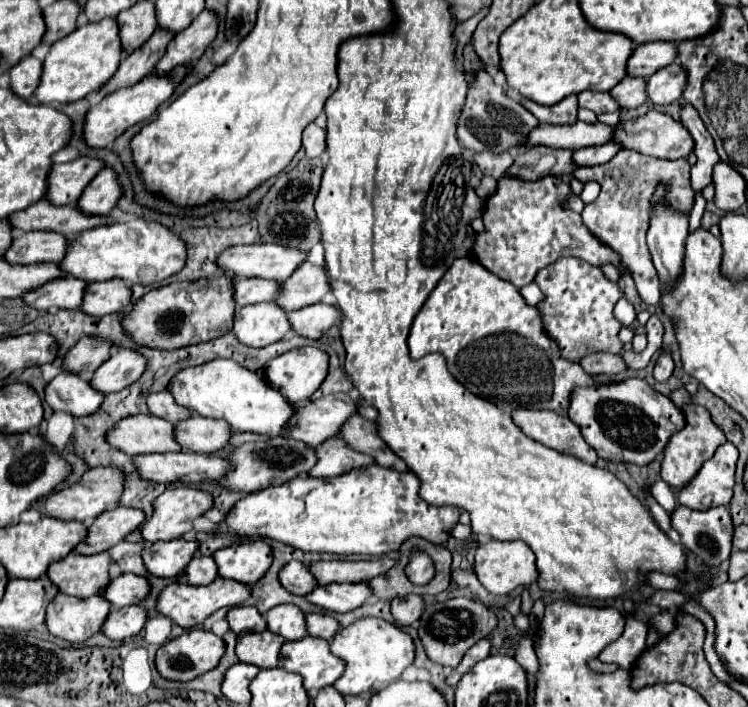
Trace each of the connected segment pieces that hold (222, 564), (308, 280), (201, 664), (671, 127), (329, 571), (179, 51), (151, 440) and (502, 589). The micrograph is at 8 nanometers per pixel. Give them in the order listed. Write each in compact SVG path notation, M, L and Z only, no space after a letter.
M263 540L233 544L229 548L217 550L213 554L217 564L217 574L221 578L237 580L241 584L255 584L271 564L269 546Z
M303 262L291 278L279 284L279 292L275 296L275 304L283 308L285 312L297 310L303 306L309 306L313 302L319 302L321 296L329 292L327 274L323 268L313 266L311 262Z
M193 628L193 630L187 630L183 632L181 636L165 642L159 650L157 650L157 656L155 656L155 666L157 666L157 672L165 678L165 680L175 680L175 682L189 682L209 670L213 670L225 648L223 648L223 640L219 636L215 636L213 632L205 632L205 630L199 630L199 628Z
M651 110L641 118L621 124L625 124L625 128L617 132L617 140L621 140L625 148L669 160L687 158L693 152L695 142L689 130L685 130L679 120L673 120L671 116L657 110Z
M381 556L377 560L317 560L309 564L309 572L317 578L323 578L325 582L317 580L319 584L331 584L331 582L365 582L373 576L385 574L395 560Z
M209 10L201 12L197 20L185 30L181 30L167 46L165 56L157 62L155 74L167 76L177 66L189 66L201 58L209 42L217 36L217 16Z
M149 414L127 416L117 422L109 434L107 442L113 448L133 456L135 452L177 452L179 444L173 440L173 426L167 420Z
M489 540L487 544L481 544L475 552L475 574L479 582L493 594L510 594L515 588L523 586L522 606L527 605L525 613L531 610L534 602L530 597L528 587L531 582L537 580L537 568L535 568L535 556L529 546L521 544L519 540L513 540L513 542Z

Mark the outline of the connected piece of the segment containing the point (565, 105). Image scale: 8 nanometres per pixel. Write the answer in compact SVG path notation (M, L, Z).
M570 95L555 104L555 106L541 106L529 98L521 98L521 104L525 108L529 108L529 112L533 112L533 116L537 116L539 122L547 122L547 124L575 124L577 122L577 95Z

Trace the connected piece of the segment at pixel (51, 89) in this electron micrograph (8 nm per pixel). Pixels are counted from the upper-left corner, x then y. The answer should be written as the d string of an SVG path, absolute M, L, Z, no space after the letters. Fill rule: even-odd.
M101 20L101 24L85 22L49 48L49 54L43 60L41 82L33 92L33 98L39 104L81 100L89 92L99 90L115 74L119 62L121 42L117 36L117 22L115 20Z

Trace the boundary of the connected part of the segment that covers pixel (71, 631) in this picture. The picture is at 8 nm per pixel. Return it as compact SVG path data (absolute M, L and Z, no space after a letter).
M57 594L45 612L47 632L71 644L85 642L91 634L101 630L105 616L109 614L109 604L97 596L73 598Z

